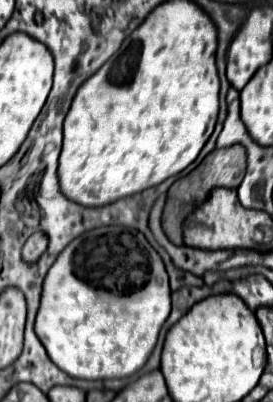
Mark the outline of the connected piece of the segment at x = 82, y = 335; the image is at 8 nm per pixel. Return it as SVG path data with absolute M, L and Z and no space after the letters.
M111 224L77 236L57 256L43 280L35 334L49 358L73 378L127 378L147 362L169 312L171 290L161 256L139 230Z

